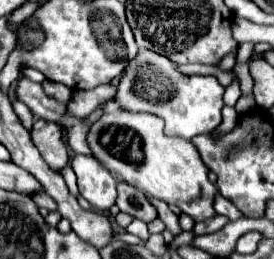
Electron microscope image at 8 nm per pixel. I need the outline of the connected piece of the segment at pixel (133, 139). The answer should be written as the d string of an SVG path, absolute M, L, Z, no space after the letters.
M126 109L104 113L90 125L86 141L92 155L120 181L162 201L168 197L170 203L178 205L182 213L188 213L194 221L204 221L214 215L212 203L216 187L208 179L208 169L204 167L198 149L182 137L164 135L164 121L160 117L152 113L128 113Z

